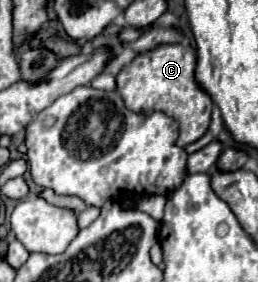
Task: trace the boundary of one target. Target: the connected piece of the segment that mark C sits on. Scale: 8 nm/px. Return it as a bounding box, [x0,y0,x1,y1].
[117,44,213,146]

